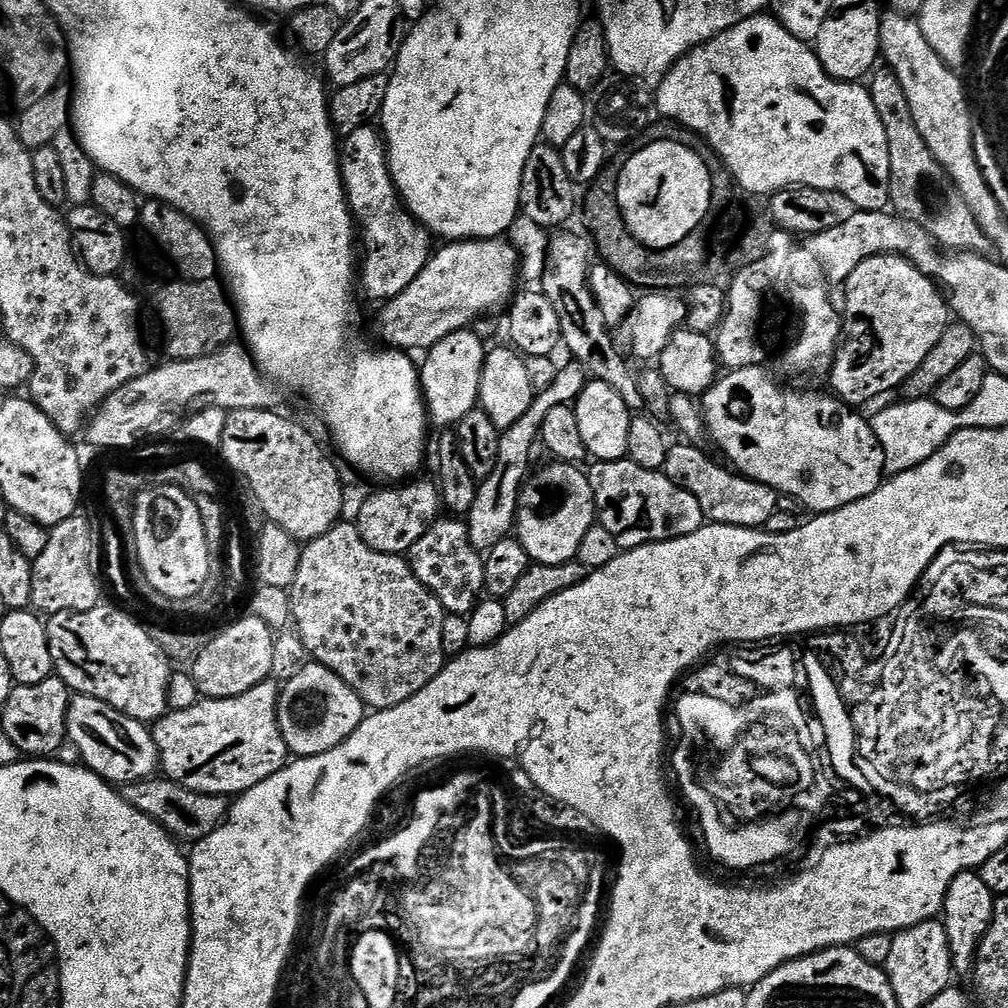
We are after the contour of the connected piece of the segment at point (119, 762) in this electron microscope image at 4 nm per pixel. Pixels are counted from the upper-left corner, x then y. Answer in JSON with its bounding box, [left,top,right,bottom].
[65,695,158,786]

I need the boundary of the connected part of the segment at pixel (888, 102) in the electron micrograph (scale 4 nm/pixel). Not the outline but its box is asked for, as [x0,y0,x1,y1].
[870,70,989,253]

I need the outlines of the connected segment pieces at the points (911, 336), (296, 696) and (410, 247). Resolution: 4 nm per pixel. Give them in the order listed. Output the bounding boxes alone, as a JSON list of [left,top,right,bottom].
[[830,256,950,406],[276,662,366,757],[340,126,430,300]]

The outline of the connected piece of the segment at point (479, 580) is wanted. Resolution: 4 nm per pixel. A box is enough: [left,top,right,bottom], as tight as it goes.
[406,518,484,616]

